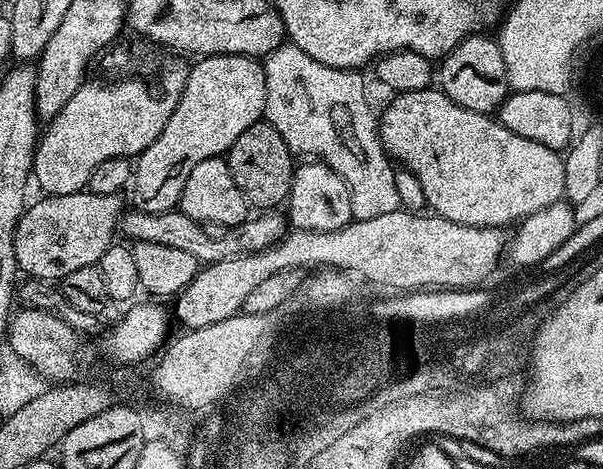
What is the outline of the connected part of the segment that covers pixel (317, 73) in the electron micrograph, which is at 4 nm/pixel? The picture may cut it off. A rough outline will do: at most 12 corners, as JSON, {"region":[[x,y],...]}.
{"region":[[292,44],[264,59],[264,117],[345,177],[354,219],[398,209],[357,70]]}

